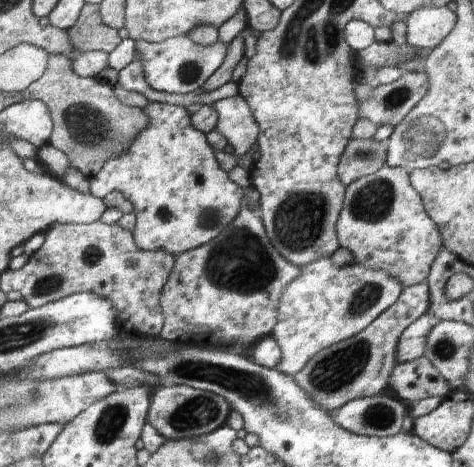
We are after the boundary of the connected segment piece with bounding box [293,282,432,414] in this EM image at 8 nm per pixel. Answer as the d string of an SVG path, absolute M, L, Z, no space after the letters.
M426 282L405 288L397 303L382 312L365 331L318 352L294 380L330 414L352 400L380 394L391 382L402 334L431 307L432 297Z

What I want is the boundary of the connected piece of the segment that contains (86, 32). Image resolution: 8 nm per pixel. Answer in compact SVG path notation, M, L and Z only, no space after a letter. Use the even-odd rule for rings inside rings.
M85 4L81 16L67 33L69 40L74 44L74 50L103 51L109 54L122 42L118 29L106 26L101 18L101 9L98 4Z

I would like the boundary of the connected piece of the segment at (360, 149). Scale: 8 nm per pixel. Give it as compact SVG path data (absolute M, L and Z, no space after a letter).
M353 138L341 156L337 172L340 180L348 186L352 180L373 174L384 165L386 165L384 141L378 142L375 138L366 138L366 140Z

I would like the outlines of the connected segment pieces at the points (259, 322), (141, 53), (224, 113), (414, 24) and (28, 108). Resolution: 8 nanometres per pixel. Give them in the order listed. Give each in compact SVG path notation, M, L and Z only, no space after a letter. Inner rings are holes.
M244 205L237 218L233 220L233 223L222 231L217 238L204 244L202 247L197 247L196 249L184 252L182 255L176 257L176 262L174 262L174 266L172 266L172 272L170 272L170 276L168 276L168 280L166 280L166 284L164 284L160 294L160 307L162 308L161 312L164 316L160 339L164 340L164 342L176 344L176 346L190 345L207 348L209 344L211 344L215 349L230 347L231 345L239 345L242 349L251 346L258 342L262 337L271 335L271 332L277 325L279 303L281 302L282 295L285 294L286 287L301 274L302 267L294 266L294 264L289 263L276 249L274 249L272 242L270 242L268 238L260 214L249 210L248 207Z
M188 34L178 35L160 43L136 40L134 44L135 58L142 62L146 83L150 88L168 94L197 92L205 85L206 80L211 79L220 70L221 64L229 56L229 44L221 44L218 41L212 46L200 45Z
M236 94L212 105L218 114L216 130L226 138L228 147L237 156L237 160L252 148L256 138L261 135L257 120L252 116L253 110L246 102L244 97Z
M447 7L420 8L406 17L405 24L407 45L431 51L449 37L457 14Z
M26 99L8 107L8 138L21 138L40 148L47 145L53 132L50 111L38 99Z

